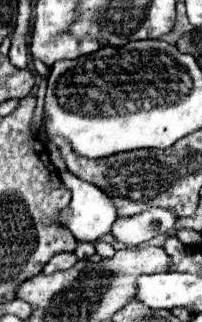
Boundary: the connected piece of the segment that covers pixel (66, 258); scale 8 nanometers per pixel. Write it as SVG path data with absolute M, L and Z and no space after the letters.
M59 253L55 255L43 269L43 273L53 273L53 271L61 271L61 269L69 269L77 263L77 255L75 253Z

